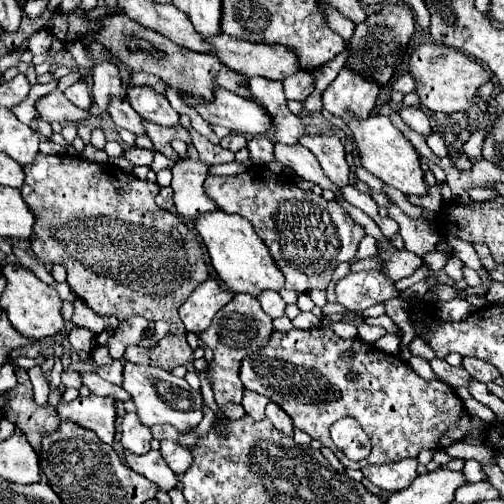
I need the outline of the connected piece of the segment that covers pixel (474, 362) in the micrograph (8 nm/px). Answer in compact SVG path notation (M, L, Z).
M463 356L463 368L477 380L481 382L489 382L489 380L495 380L499 376L499 370L491 364L487 364L485 360L479 360L479 358L471 358L471 356Z

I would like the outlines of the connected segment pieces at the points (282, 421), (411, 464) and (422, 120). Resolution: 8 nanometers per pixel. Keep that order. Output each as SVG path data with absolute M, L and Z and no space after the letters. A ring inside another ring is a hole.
M269 402L267 408L265 408L265 416L271 420L271 424L279 432L283 432L285 436L293 436L293 422L291 422L291 418L281 408L277 408L277 404Z
M405 458L397 464L381 464L381 466L373 464L371 468L365 468L363 474L381 490L397 492L417 478L417 466L419 466L417 458Z
M407 106L407 108L401 108L401 112L399 112L399 116L403 118L403 122L411 128L411 130L415 130L417 134L421 134L421 136L431 136L431 122L429 122L429 118L423 114L423 110L421 108L415 108L415 106Z

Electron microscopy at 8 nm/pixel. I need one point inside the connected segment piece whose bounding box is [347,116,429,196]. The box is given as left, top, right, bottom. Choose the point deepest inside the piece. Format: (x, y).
(385, 152)

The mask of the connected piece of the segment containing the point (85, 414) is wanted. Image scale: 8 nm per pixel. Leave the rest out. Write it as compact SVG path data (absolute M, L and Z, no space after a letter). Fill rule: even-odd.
M91 394L87 398L75 398L69 404L59 404L57 412L61 420L73 420L83 428L93 430L105 444L113 444L117 418L115 400Z

